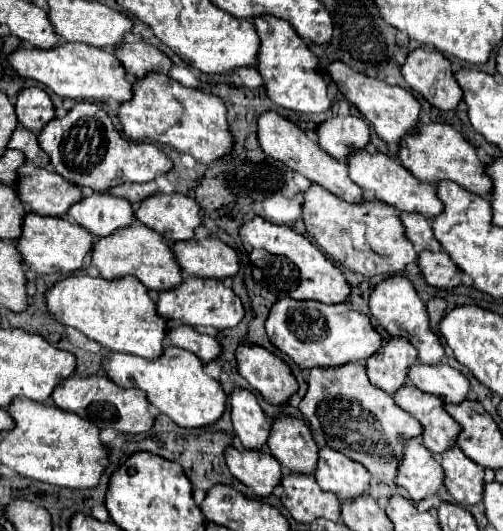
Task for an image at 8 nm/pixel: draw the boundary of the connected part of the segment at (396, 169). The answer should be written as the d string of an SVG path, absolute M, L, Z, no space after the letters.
M357 148L353 150L353 154L349 154L347 158L347 166L349 166L349 178L369 196L387 202L389 206L397 208L397 210L405 210L405 212L421 212L423 216L437 216L443 210L441 200L435 194L435 186L433 184L425 184L421 180L417 180L409 170L405 170L397 160L389 158L387 154L369 154L365 148Z

